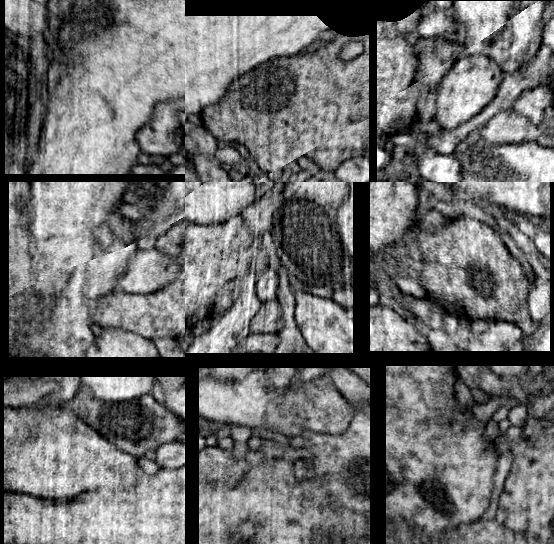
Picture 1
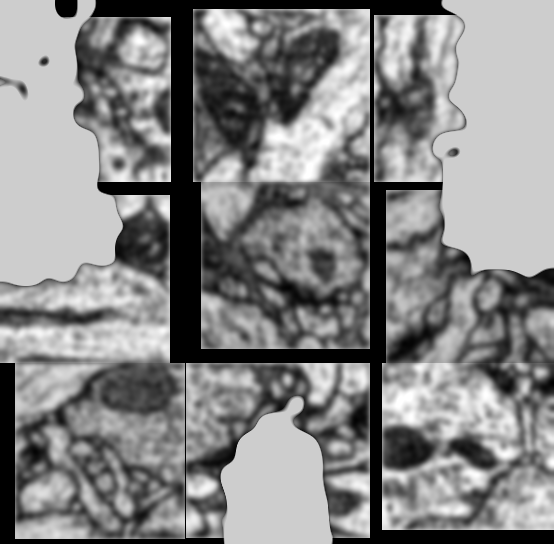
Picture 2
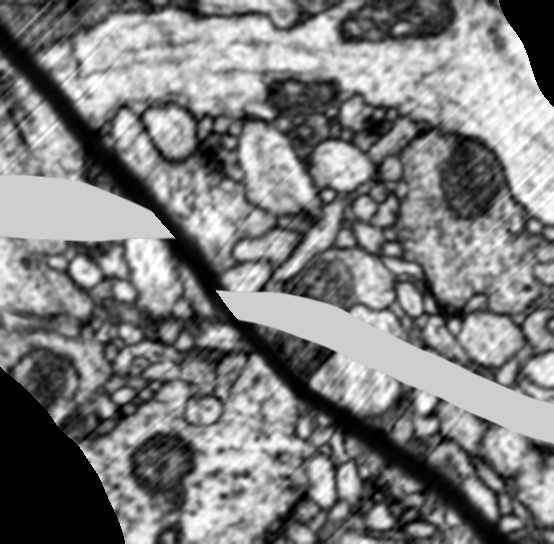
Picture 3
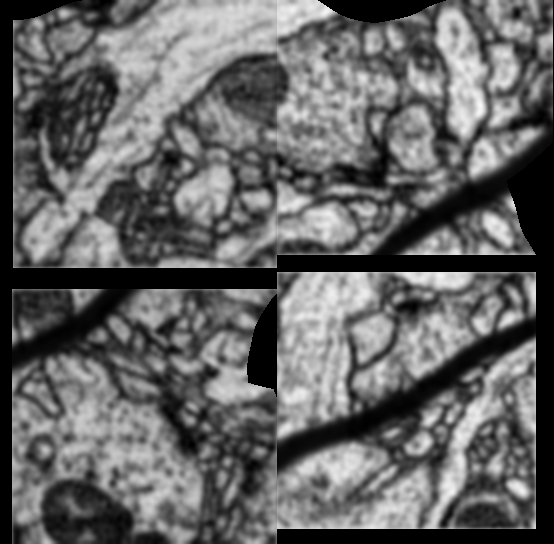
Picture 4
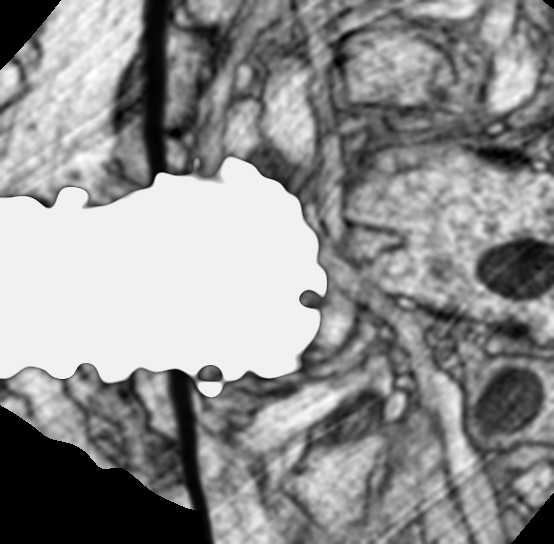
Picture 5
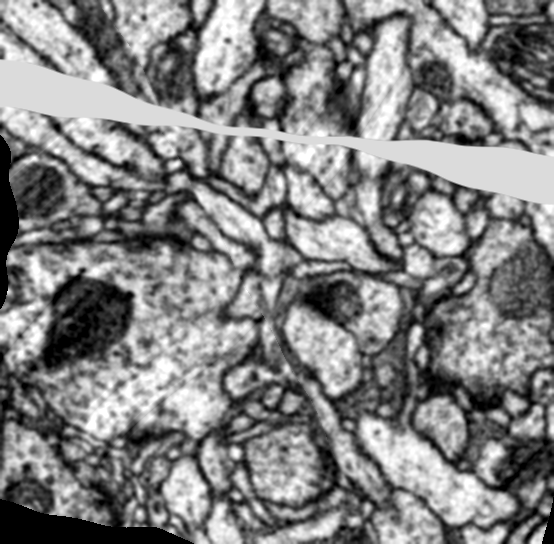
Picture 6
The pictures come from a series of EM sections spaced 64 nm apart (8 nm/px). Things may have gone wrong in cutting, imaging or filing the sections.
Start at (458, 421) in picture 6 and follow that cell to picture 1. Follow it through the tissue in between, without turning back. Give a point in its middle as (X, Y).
(473, 83)

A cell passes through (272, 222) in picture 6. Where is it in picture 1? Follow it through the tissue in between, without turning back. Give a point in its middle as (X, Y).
(266, 284)

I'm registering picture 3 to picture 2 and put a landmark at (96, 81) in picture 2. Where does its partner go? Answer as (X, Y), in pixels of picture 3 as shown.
(158, 382)

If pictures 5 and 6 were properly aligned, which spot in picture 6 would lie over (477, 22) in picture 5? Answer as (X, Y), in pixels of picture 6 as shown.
(245, 539)

